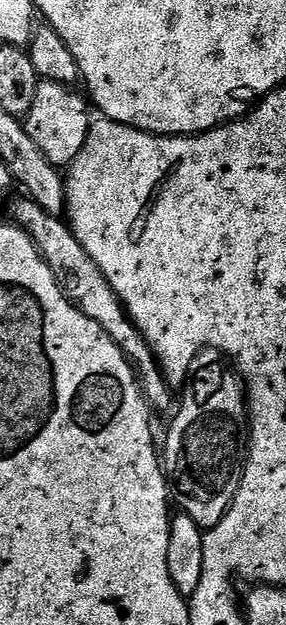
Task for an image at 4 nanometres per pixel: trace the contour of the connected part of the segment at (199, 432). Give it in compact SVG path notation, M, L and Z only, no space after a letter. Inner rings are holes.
M207 366L199 374L200 382L195 382L183 394L183 403L174 411L175 419L171 422L171 431L167 434L167 454L165 450L165 462L169 467L169 486L173 491L173 502L182 513L193 516L193 520L204 531L212 530L216 524L227 515L227 509L233 504L233 500L237 496L240 484L243 483L243 468L247 464L247 455L249 453L249 415L247 412L247 392L243 384L242 378L234 369L226 370L223 366Z

